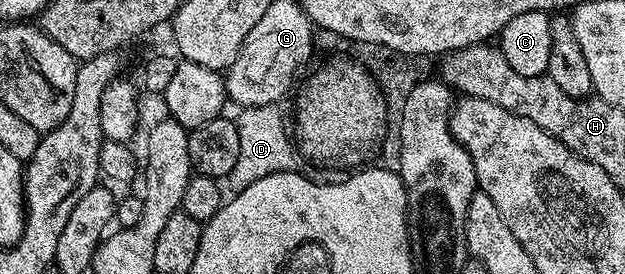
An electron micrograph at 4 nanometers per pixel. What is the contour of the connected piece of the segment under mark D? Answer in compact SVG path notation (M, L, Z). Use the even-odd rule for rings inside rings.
M264 105L263 107L245 107L238 112L241 114L236 114L235 120L239 131L239 160L227 178L230 190L240 191L251 187L251 183L255 183L255 179L263 179L267 175L275 175L276 173L292 173L298 168L299 150L290 130L289 133L285 130L285 117L279 110L277 105Z

